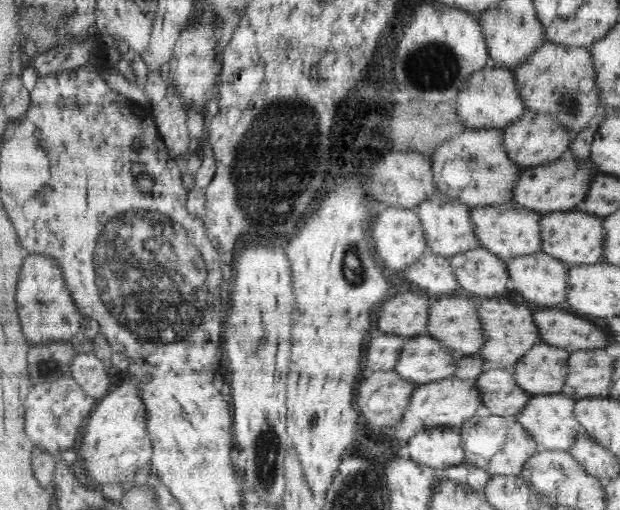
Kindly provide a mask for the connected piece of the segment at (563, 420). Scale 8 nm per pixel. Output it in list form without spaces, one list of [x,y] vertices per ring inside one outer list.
[[[564,393],[528,396],[529,400],[526,402],[525,408],[514,416],[515,420],[526,429],[540,448],[568,452],[569,447],[582,431],[582,427],[574,415],[575,400]]]

